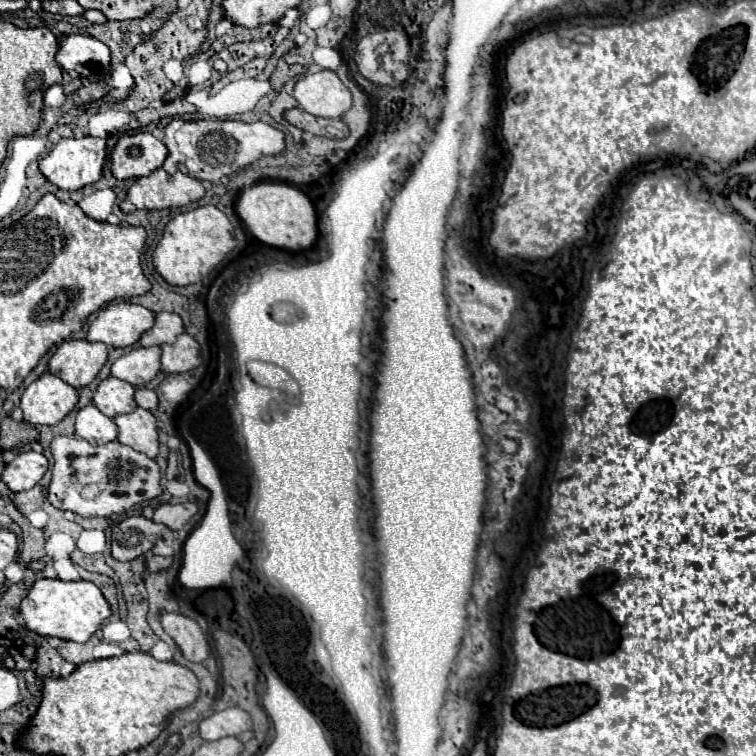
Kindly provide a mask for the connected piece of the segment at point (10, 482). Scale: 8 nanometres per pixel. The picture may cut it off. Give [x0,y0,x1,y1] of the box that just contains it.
[1,452,49,492]

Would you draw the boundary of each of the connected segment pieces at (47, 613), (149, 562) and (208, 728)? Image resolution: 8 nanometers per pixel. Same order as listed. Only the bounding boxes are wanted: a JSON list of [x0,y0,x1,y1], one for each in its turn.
[[19,580,111,642],[145,556,173,572],[199,708,251,740]]

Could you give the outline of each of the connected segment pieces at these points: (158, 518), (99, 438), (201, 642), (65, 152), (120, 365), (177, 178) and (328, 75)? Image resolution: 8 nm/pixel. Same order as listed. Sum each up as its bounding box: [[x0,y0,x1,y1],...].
[[153,502,197,530],[75,404,117,446],[161,612,209,662],[39,136,105,192],[111,348,161,388],[119,168,205,212],[293,70,351,118]]

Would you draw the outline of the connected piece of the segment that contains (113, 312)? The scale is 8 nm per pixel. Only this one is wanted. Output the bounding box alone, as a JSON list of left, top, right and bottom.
[85,302,153,348]

